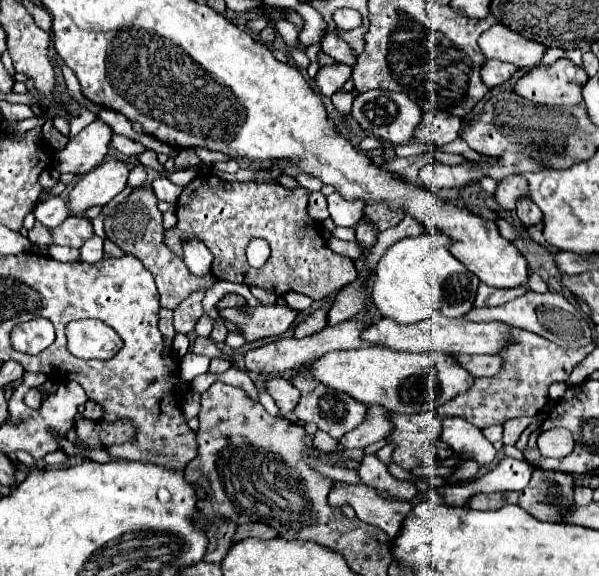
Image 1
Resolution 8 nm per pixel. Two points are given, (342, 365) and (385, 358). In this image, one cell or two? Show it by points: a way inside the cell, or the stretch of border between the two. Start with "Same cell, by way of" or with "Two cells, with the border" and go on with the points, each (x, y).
Same cell, by way of (357, 375)

